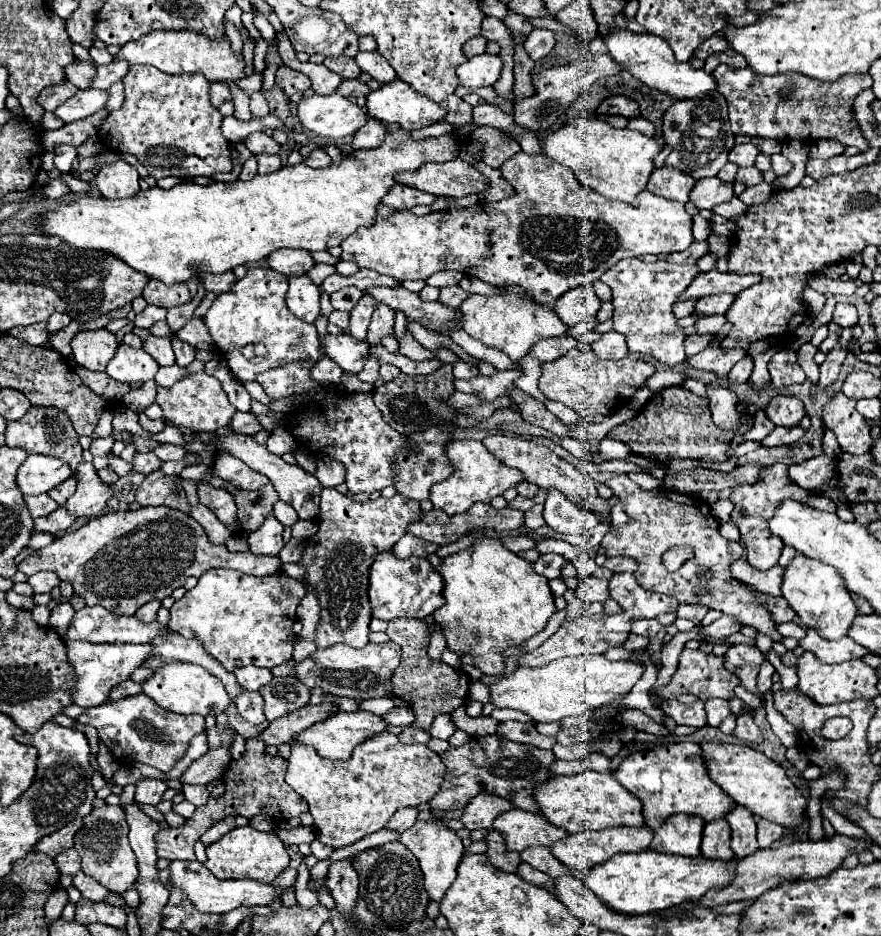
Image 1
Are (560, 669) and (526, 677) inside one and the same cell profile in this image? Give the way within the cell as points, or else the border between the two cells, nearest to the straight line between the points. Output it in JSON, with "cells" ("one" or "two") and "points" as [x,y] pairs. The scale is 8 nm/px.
{"cells":"one","points":[[543,673]]}

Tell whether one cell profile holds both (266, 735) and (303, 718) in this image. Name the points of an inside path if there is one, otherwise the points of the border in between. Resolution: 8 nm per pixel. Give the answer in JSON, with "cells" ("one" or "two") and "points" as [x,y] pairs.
{"cells":"one","points":[[285,724]]}

